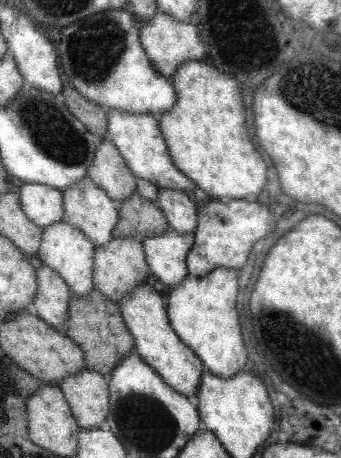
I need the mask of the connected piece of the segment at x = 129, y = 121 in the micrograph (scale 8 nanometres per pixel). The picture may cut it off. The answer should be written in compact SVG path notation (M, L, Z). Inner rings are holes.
M105 110L105 113L108 116L108 139L116 145L133 176L147 180L157 188L170 188L183 192L197 190L193 182L173 164L164 134L160 130L160 122L156 117L121 110Z

